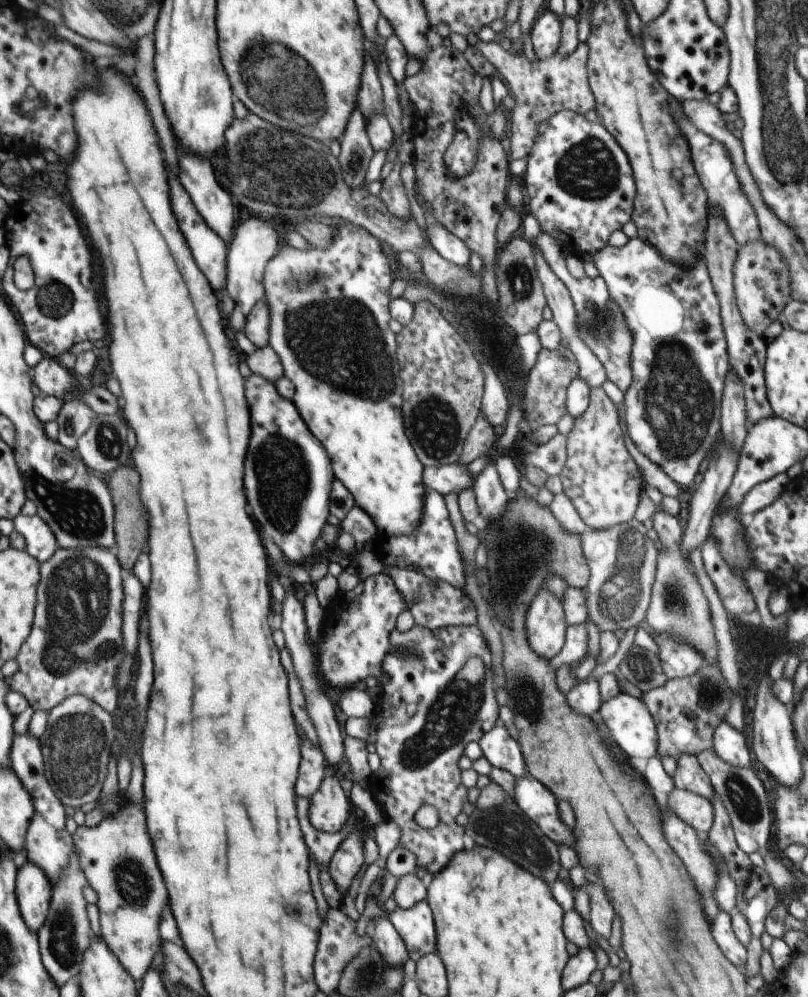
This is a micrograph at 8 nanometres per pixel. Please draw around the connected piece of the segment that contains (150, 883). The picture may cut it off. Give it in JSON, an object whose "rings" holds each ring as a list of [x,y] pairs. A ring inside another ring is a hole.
{"rings":[[[123,804],[117,813],[106,817],[98,826],[79,826],[73,835],[73,842],[79,852],[79,861],[89,885],[98,895],[96,905],[100,913],[101,938],[121,961],[126,972],[134,980],[140,980],[149,972],[148,968],[156,952],[160,950],[158,927],[162,911],[169,902],[169,892],[162,882],[162,874],[156,864],[156,850],[152,848],[153,840],[150,840],[147,831],[145,811],[136,806],[139,805]]]}

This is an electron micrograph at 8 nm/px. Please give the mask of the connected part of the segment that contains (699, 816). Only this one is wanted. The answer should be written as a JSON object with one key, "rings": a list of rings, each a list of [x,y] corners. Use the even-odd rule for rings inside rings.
{"rings":[[[676,787],[663,799],[680,819],[699,832],[699,837],[706,840],[714,820],[713,804],[706,797],[686,789]]]}

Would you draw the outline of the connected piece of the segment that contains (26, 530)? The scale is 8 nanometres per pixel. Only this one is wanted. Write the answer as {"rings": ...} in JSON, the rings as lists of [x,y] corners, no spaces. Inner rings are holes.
{"rings":[[[19,514],[13,520],[15,529],[24,536],[26,552],[38,562],[46,562],[58,548],[57,540],[43,518],[38,515],[25,516]]]}

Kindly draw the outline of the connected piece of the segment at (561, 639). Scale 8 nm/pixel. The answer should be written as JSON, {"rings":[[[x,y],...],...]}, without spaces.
{"rings":[[[541,588],[531,600],[525,618],[530,648],[540,658],[552,660],[564,646],[568,627],[561,600]]]}

